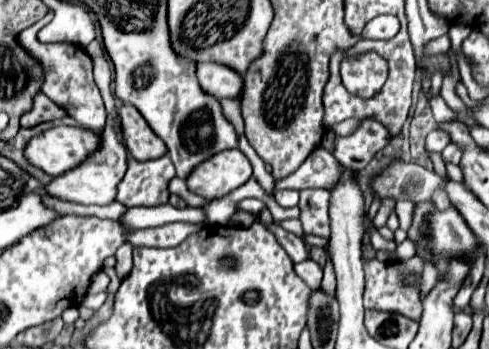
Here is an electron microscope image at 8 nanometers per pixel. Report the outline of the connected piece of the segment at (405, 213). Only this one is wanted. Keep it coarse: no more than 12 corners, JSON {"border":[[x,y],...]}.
{"border":[[396,202],[396,216],[402,230],[408,228],[414,204]]}

